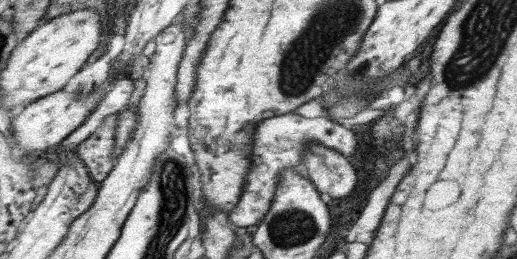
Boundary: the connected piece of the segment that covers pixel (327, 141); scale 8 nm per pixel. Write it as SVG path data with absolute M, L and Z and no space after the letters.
M290 113L262 120L258 124L253 133L252 170L248 172L248 178L246 178L245 192L239 206L229 214L234 227L248 228L260 225L268 212L271 212L284 170L296 168L298 172L306 175L304 152L310 142L320 142L322 146L328 146L347 157L354 156L358 150L358 135L354 135L353 129L344 128L342 124L332 119L304 118L296 113Z

